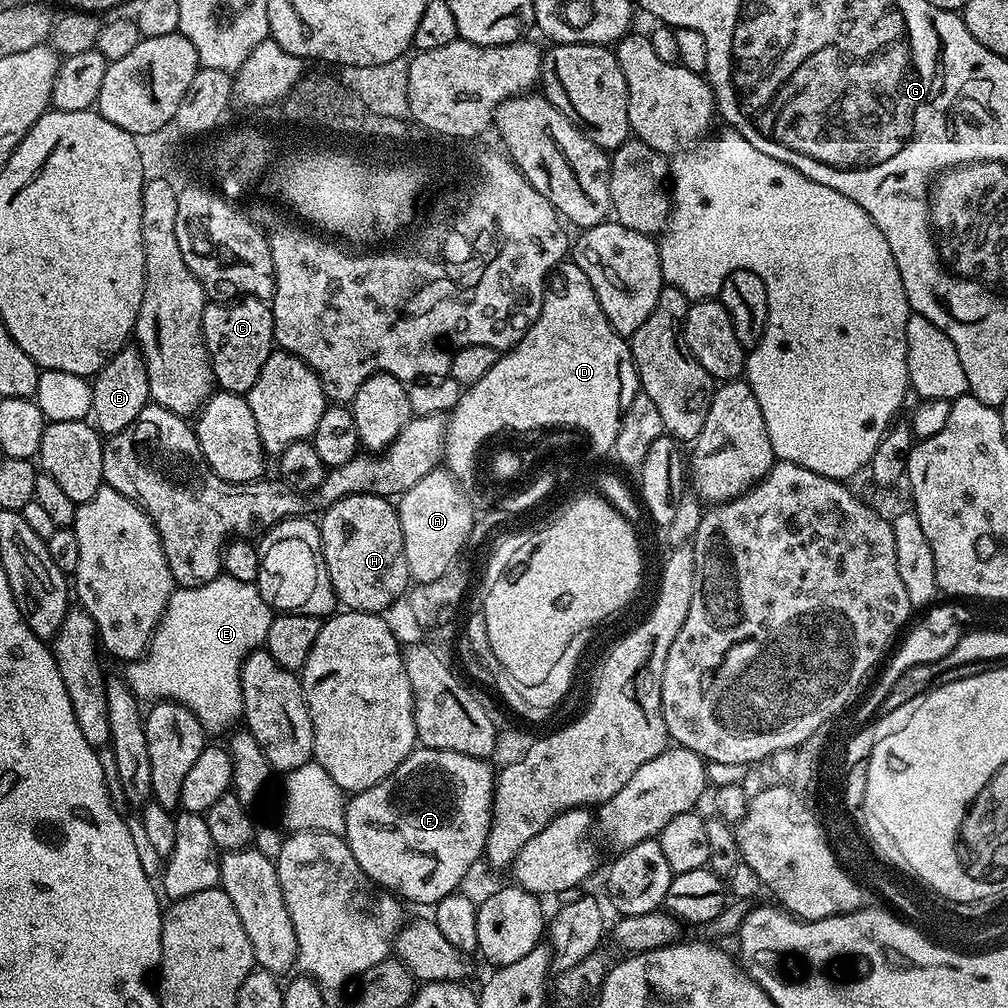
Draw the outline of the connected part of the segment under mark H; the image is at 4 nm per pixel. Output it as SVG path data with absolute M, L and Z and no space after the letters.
M358 492L354 496L344 496L334 501L323 510L324 517L318 520L320 548L324 551L324 565L332 589L336 591L337 601L345 609L354 612L383 613L383 608L390 607L400 595L400 599L405 595L410 584L397 505L391 499L376 496L372 492Z

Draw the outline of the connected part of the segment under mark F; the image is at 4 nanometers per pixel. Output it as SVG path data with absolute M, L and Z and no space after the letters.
M417 746L392 771L391 776L387 776L386 779L374 786L370 786L364 792L355 793L347 801L348 809L346 810L343 837L348 841L348 846L353 851L358 866L369 875L369 878L374 883L393 894L399 894L405 901L413 900L416 904L435 906L442 898L452 895L453 892L461 887L460 883L467 878L468 871L475 866L476 859L481 859L484 856L484 847L488 841L488 831L490 830L490 822L492 821L492 792L496 788L494 768L491 768L488 763L487 759L471 756L470 754L458 754L454 750L438 750L437 748Z

